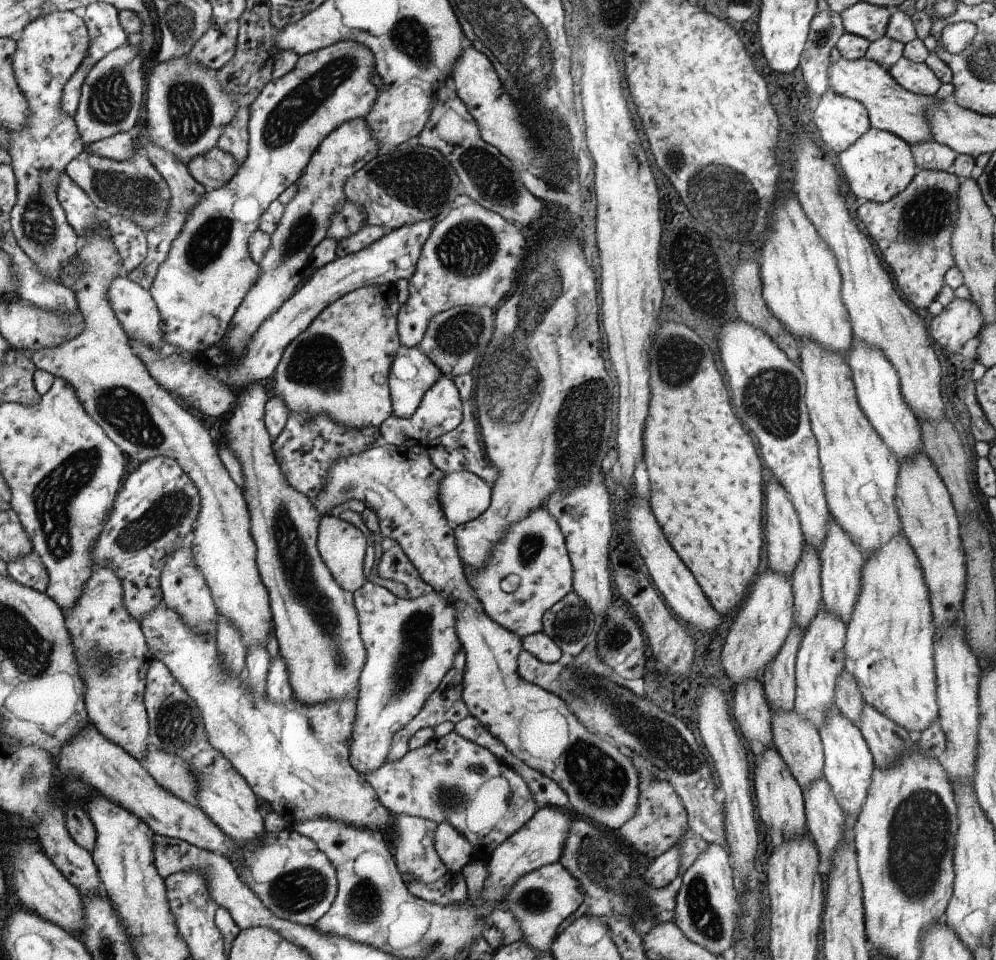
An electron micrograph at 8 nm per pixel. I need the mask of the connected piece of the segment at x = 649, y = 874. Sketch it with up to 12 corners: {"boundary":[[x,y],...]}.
{"boundary":[[677,844],[648,865],[643,879],[654,888],[679,874]]}

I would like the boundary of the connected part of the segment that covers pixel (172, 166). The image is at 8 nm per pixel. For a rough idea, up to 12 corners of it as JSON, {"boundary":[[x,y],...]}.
{"boundary":[[152,144],[138,147],[168,183],[163,222],[146,231],[147,258],[129,280],[149,290],[186,218],[207,190],[184,162]]}

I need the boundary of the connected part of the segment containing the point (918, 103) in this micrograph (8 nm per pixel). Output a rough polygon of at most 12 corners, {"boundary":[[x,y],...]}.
{"boundary":[[841,57],[829,84],[861,102],[871,127],[909,145],[934,141],[936,96],[900,86],[868,59]]}

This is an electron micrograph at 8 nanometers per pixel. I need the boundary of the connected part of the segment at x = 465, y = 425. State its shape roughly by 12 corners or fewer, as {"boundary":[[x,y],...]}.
{"boundary":[[456,376],[463,423],[426,450],[444,474],[475,473],[493,484],[497,468],[482,454],[475,380]]}

